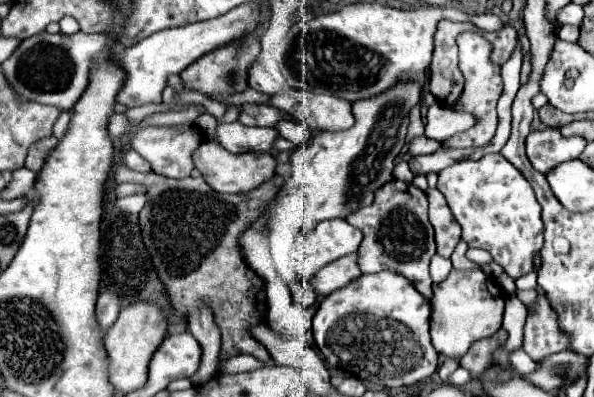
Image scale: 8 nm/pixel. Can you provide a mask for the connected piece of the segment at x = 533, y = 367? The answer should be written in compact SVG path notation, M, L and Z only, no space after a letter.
M523 350L513 352L513 354L509 356L509 360L511 360L513 368L517 368L517 372L521 372L521 374L533 374L533 372L539 370L539 364L533 362L533 360L529 360L529 356L525 356Z

